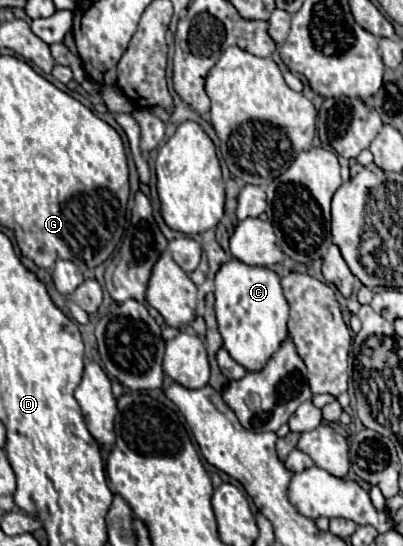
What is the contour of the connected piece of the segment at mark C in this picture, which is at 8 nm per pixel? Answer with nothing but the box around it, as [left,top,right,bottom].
[214,259,288,371]

